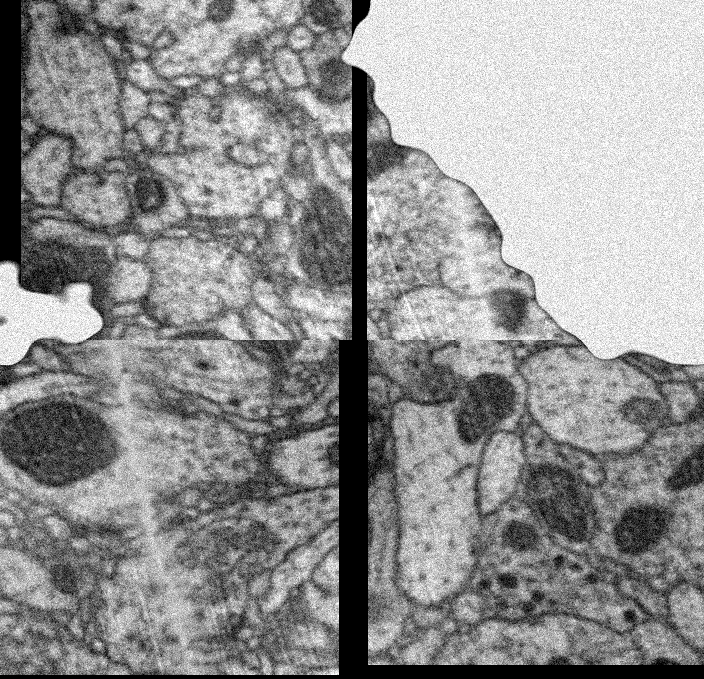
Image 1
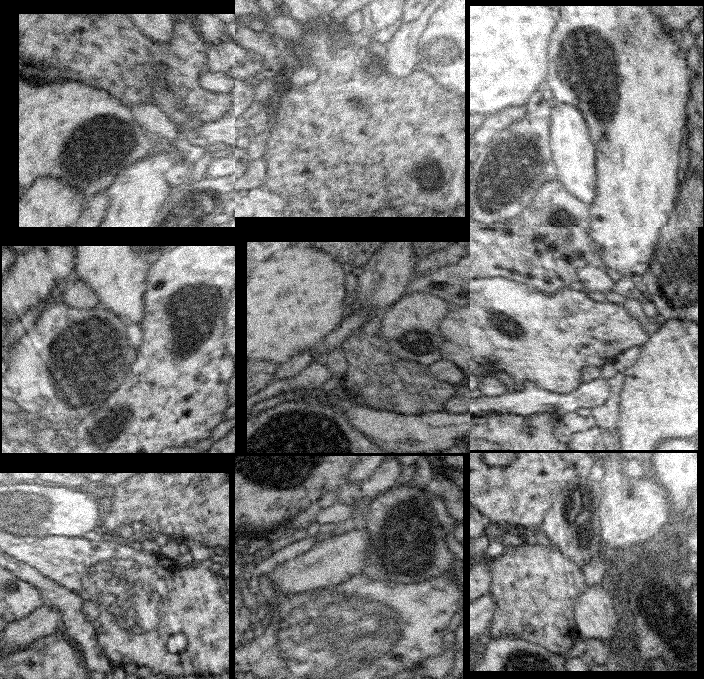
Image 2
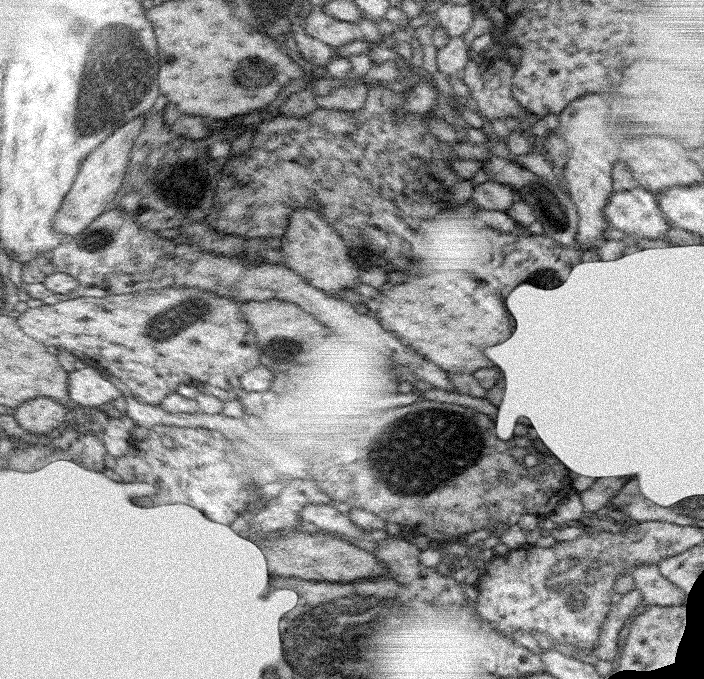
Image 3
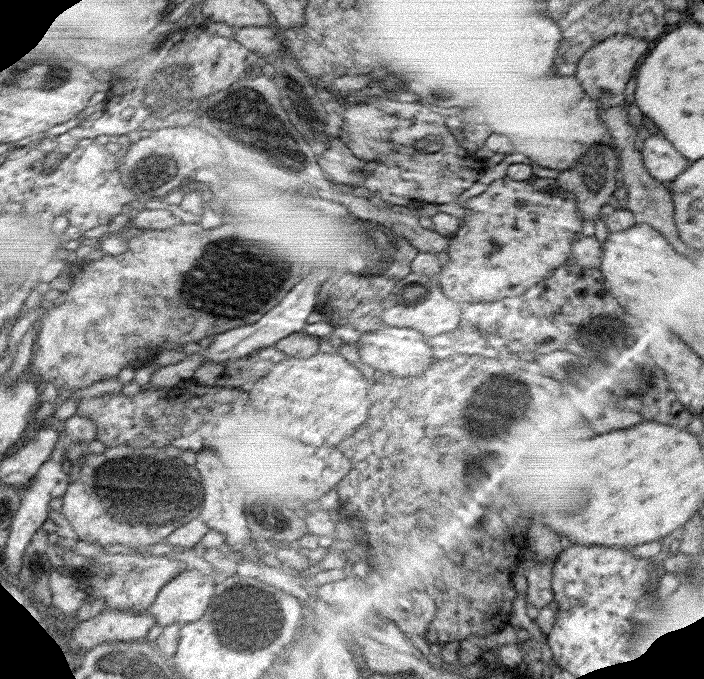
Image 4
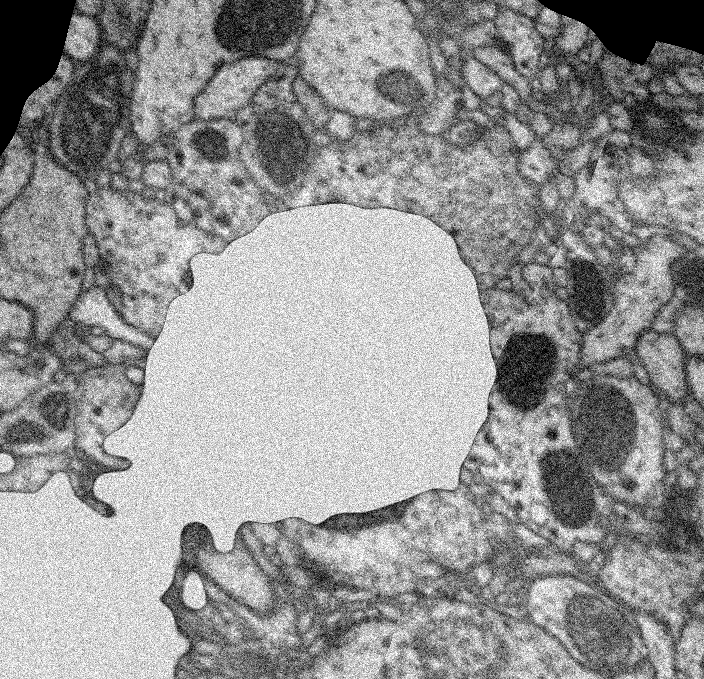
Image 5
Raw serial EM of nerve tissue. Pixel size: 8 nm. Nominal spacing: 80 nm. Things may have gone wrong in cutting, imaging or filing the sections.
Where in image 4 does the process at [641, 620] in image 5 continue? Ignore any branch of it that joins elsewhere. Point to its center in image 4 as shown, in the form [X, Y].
[16, 470]

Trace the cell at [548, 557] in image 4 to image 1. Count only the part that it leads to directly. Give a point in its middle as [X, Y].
[683, 402]

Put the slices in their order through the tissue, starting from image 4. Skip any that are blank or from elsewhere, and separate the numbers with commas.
4, 1, 2, 5, 3

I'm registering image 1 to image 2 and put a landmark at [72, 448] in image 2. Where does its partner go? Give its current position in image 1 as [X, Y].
[299, 390]

